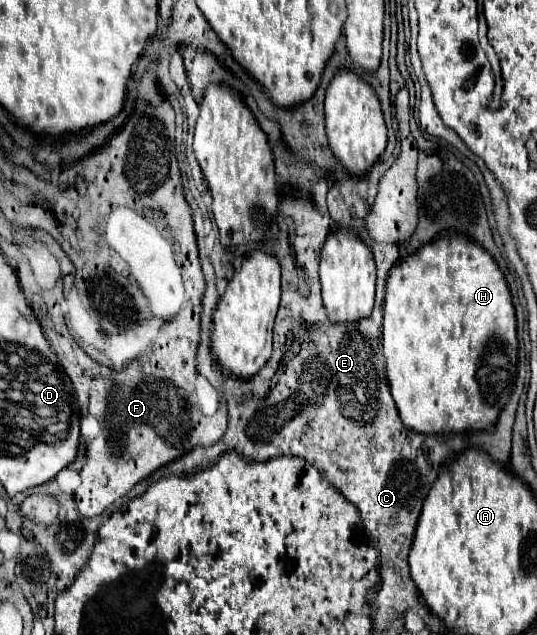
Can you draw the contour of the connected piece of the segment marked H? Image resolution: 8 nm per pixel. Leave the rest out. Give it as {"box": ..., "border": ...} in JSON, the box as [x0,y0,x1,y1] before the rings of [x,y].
{"box":[382,233,518,433],"border":[[[462,233],[422,245],[390,269],[382,351],[402,423],[418,433],[490,429],[506,405],[518,363],[512,293],[494,257]]]}

